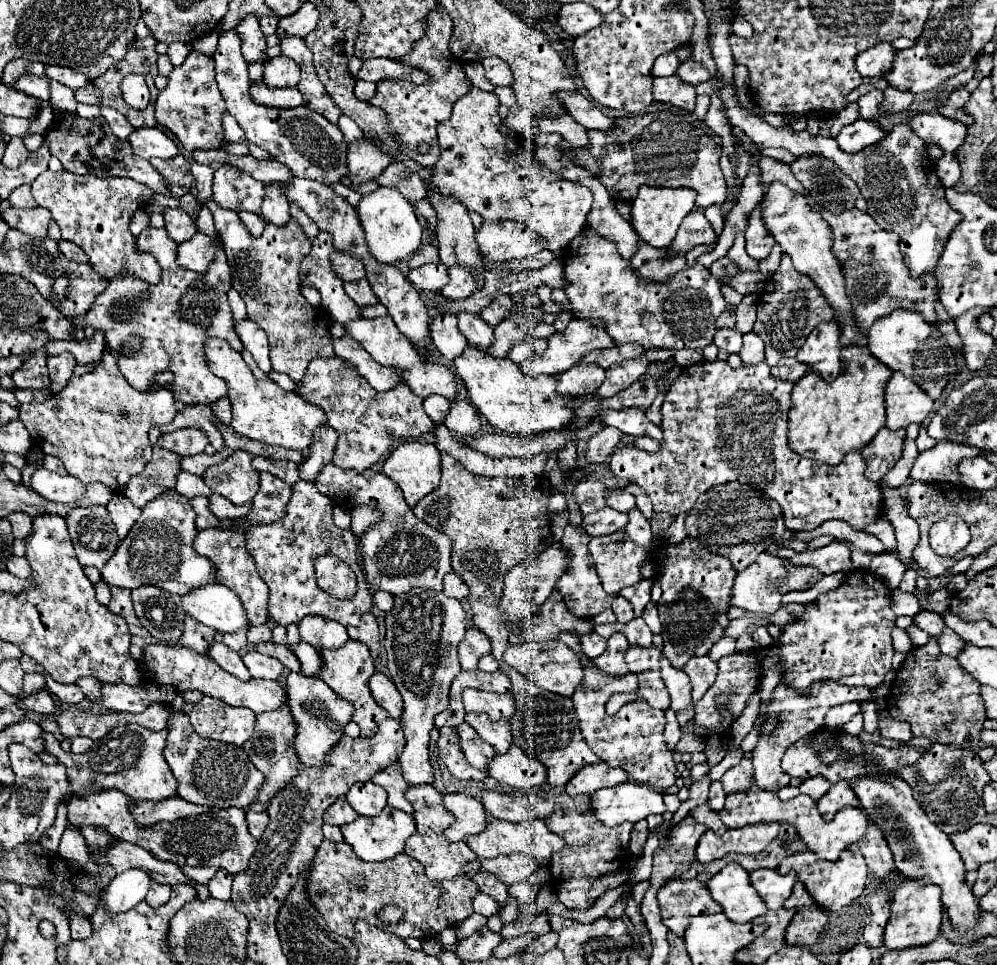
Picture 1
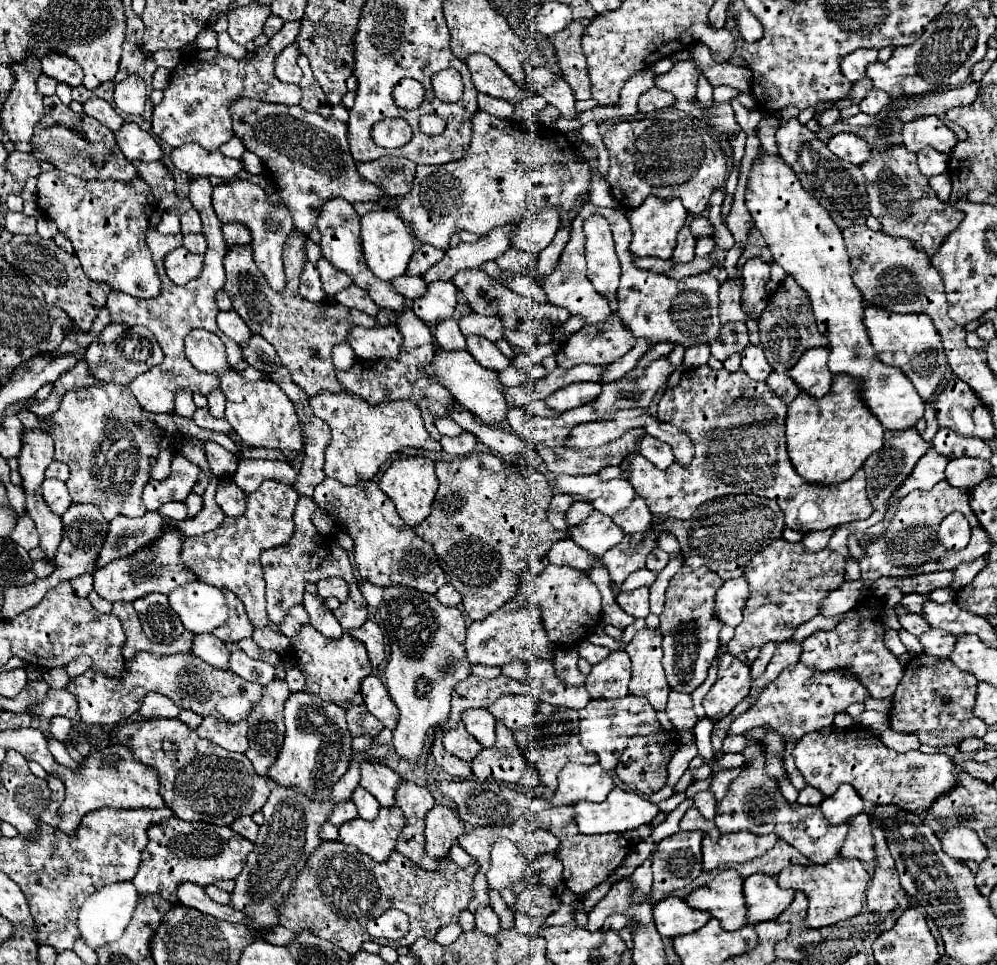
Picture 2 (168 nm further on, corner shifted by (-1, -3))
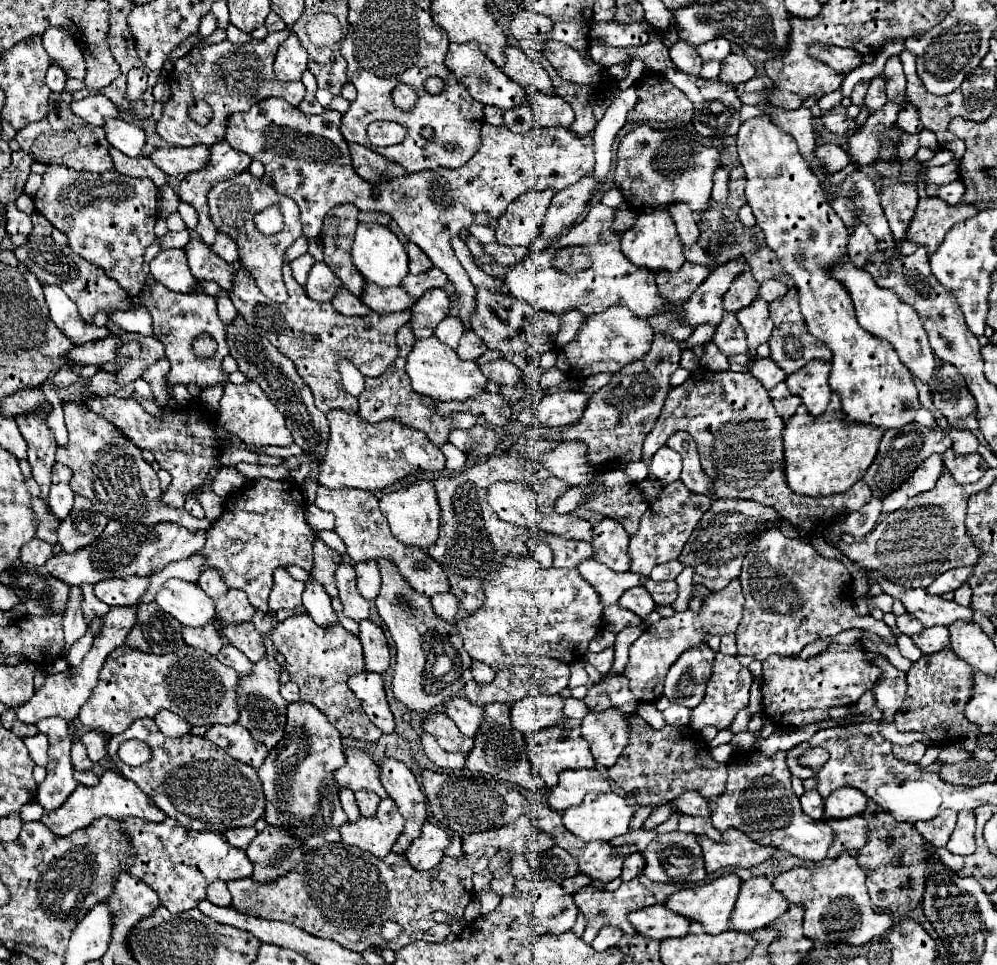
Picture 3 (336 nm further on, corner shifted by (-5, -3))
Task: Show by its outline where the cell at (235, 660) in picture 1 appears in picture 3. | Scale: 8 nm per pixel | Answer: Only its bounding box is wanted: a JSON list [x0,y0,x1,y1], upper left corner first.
[182,623,222,655]

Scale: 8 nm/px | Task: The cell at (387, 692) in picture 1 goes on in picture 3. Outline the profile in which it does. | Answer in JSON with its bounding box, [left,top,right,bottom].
[348,671,396,733]

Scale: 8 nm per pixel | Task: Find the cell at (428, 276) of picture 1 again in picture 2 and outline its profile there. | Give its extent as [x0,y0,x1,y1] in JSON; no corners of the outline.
[392,275,426,299]

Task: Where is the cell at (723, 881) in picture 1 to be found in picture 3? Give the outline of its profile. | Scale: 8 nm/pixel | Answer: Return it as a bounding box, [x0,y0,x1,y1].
[666,873,740,935]

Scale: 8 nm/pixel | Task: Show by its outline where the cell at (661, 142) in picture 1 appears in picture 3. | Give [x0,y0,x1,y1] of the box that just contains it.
[614,125,720,213]

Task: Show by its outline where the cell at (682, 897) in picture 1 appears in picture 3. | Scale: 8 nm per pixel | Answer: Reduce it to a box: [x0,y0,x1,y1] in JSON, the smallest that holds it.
[628,903,692,941]

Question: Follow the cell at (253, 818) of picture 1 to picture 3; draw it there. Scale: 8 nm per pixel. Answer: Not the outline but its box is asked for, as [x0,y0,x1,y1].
[224,825,258,849]

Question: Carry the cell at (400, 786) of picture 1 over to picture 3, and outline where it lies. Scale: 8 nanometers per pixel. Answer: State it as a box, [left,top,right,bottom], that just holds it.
[336,749,388,799]

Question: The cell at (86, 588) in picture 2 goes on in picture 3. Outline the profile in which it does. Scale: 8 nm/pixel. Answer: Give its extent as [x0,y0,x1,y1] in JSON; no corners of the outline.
[64,587,88,653]

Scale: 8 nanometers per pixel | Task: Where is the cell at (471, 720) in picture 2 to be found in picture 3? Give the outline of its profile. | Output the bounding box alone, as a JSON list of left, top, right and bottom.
[446,697,484,737]

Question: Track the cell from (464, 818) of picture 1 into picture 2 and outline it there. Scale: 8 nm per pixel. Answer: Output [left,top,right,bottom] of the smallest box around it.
[426,807,464,859]

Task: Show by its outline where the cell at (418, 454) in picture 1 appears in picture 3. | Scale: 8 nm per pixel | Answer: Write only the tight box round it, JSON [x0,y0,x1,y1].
[380,479,440,547]

